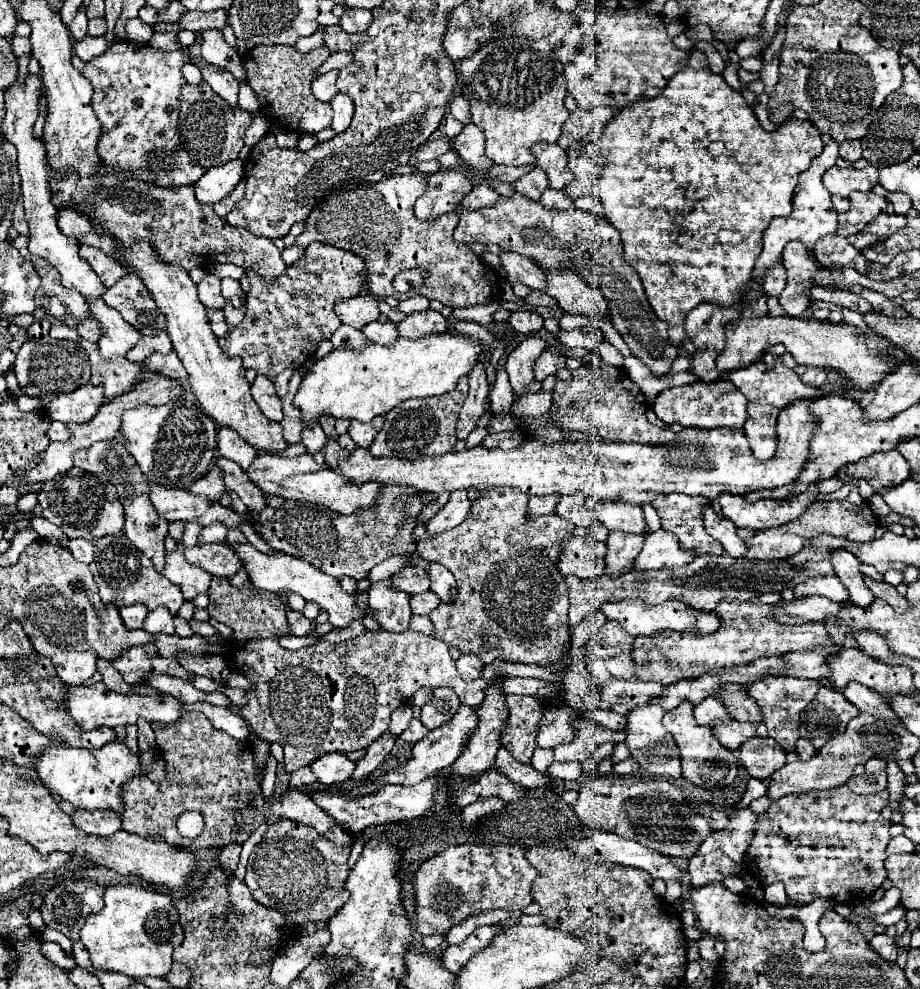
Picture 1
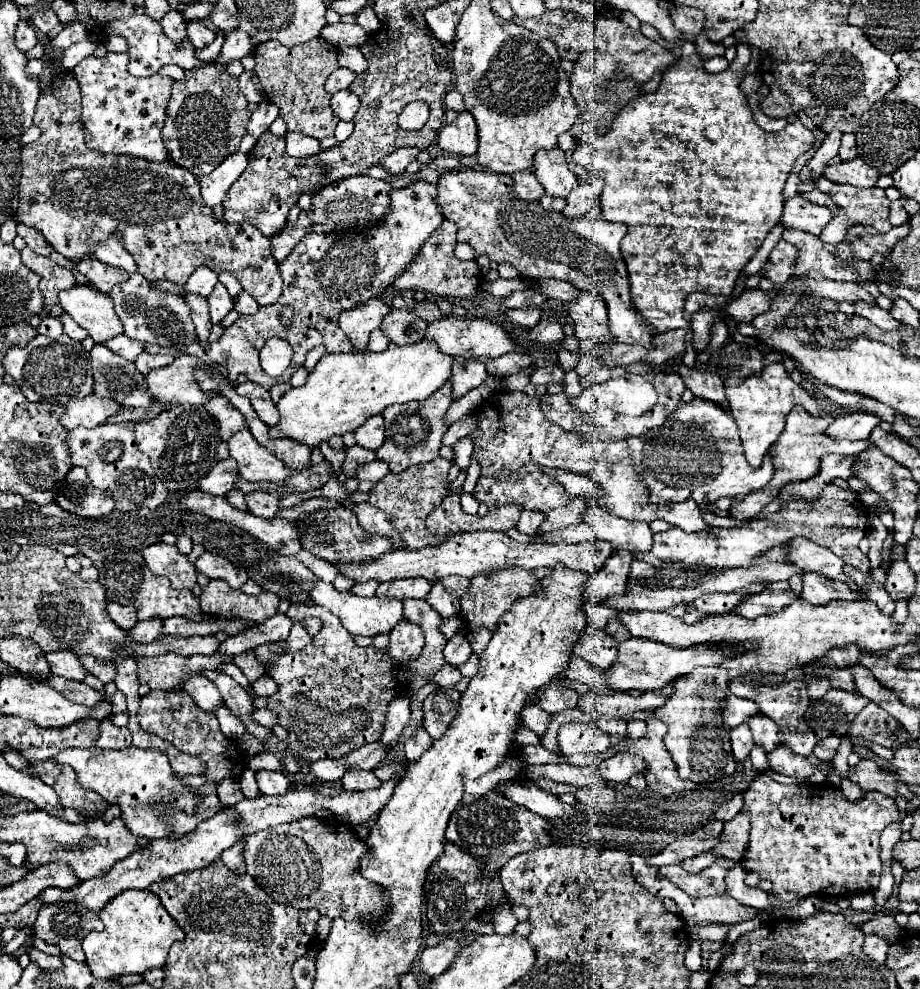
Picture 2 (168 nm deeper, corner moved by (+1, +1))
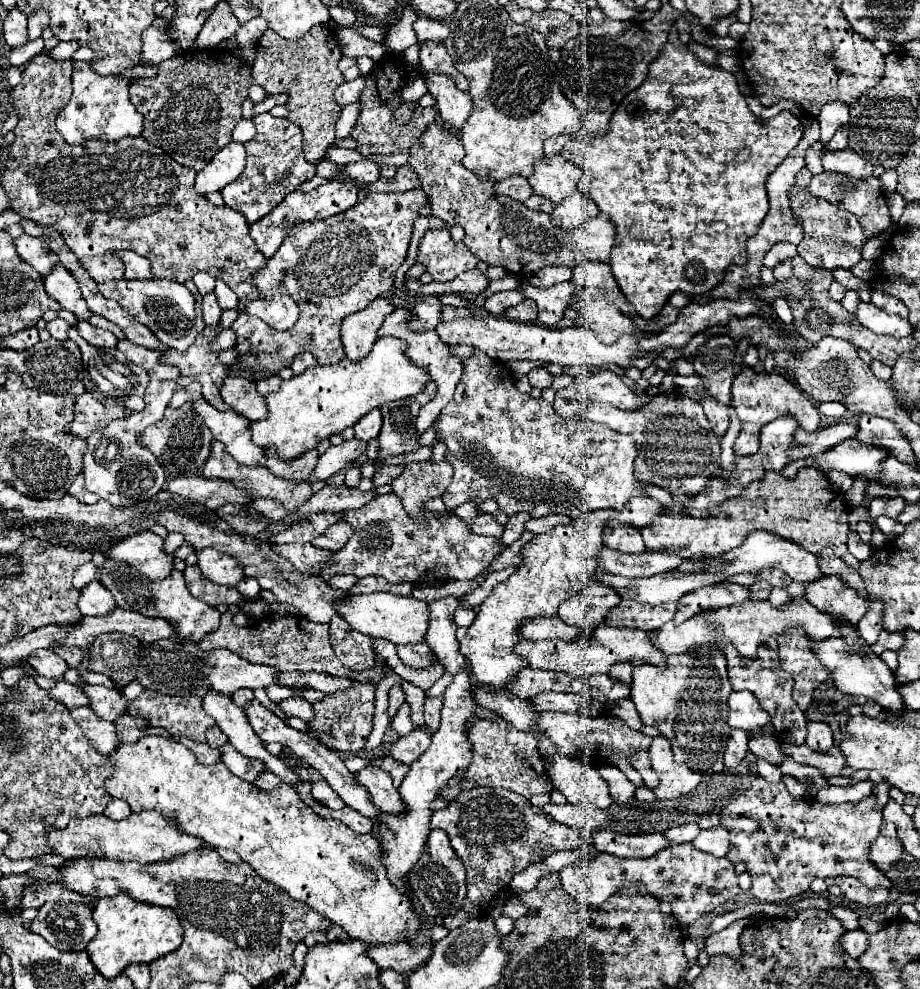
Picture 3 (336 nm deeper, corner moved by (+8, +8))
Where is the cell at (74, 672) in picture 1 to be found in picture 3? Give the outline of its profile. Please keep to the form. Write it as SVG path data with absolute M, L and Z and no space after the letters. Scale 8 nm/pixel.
M35 650L29 656L29 664L35 668L37 674L47 676L47 678L63 678L63 674L67 672L67 662L63 658L59 658L53 650Z

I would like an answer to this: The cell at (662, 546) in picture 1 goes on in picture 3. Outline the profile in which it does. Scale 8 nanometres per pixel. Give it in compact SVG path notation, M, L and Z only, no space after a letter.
M815 468L799 470L797 478L785 480L779 472L767 472L763 480L751 482L741 496L729 498L725 504L715 506L713 512L705 518L669 518L657 516L653 524L641 528L643 542L647 552L665 550L667 554L677 554L685 560L701 562L741 546L753 530L775 532L783 538L789 538L809 552L817 554L823 548L831 548L837 556L847 552L847 534L849 534L849 506L843 492L835 490L823 472Z

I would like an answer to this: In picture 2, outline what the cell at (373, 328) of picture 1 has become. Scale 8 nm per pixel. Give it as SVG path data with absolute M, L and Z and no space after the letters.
M392 309L388 317L382 321L384 335L388 335L396 345L408 345L408 343L422 341L426 327L428 323L416 317L408 309Z

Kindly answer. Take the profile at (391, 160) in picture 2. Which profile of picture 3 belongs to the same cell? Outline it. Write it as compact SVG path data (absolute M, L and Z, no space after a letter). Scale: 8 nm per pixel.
M363 158L363 160L359 160L359 162L351 162L351 164L347 164L345 166L345 176L347 178L353 178L353 180L357 180L357 182L361 182L361 184L369 184L369 182L375 182L375 180L379 180L379 164L375 162L375 160L369 160L369 158Z

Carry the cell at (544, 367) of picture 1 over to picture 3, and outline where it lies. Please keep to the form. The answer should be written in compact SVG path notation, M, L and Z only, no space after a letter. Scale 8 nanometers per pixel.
M539 366L539 368L533 368L529 374L529 382L531 382L531 386L537 386L537 388L549 388L551 386L551 382L553 382L553 376L547 372L547 368L543 368L543 366Z

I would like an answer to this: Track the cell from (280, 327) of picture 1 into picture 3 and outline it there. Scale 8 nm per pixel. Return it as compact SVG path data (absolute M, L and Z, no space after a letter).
M421 188L407 192L371 192L363 202L331 216L295 226L281 248L269 258L265 270L257 272L255 286L261 296L289 294L301 308L299 320L285 332L273 330L267 322L251 316L239 316L231 330L237 336L233 346L237 364L233 370L251 372L257 380L277 374L289 366L299 352L313 352L319 364L339 362L345 352L341 344L341 320L363 310L373 298L393 286L397 268L405 262L413 236L413 222L419 210L427 206L427 194Z

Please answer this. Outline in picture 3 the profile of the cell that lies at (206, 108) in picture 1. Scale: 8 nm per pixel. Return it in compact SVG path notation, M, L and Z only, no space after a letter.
M221 48L181 52L161 64L157 78L137 78L129 88L133 106L145 116L143 138L161 146L175 162L195 170L203 170L209 160L231 142L231 132L241 120L241 104L247 98L247 86L251 84L251 78L245 74L245 62L241 58L235 60L235 54L217 50Z

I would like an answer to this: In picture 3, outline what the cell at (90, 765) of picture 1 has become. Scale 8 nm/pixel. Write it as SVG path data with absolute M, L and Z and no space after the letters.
M143 736L139 742L133 742L133 744L121 744L117 746L117 750L113 754L107 756L111 766L115 768L113 776L109 776L105 780L105 790L113 796L113 798L121 798L125 800L129 806L131 806L131 812L143 812L143 810L157 810L161 814L165 814L167 818L175 820L177 822L177 828L179 830L185 830L187 834L193 834L201 840L205 840L209 846L213 848L229 848L233 852L237 852L241 856L243 862L247 862L261 878L267 878L269 882L273 882L275 886L279 886L281 890L285 890L293 900L301 900L305 904L309 904L311 908L315 908L319 914L323 914L325 918L329 918L333 924L339 924L351 938L361 938L365 944L387 944L387 942L399 942L403 938L411 938L417 928L419 928L419 918L417 918L417 912L413 910L413 906L409 904L409 898L405 898L401 892L395 890L395 886L387 880L385 876L385 866L381 864L379 860L379 842L373 834L359 834L359 832L353 832L347 824L339 822L339 820L331 820L331 818L321 818L319 814L315 814L303 800L299 800L297 792L291 788L291 786L279 786L275 790L259 790L255 784L249 784L241 778L237 778L235 774L229 774L229 768L223 766L223 762L217 762L217 764L211 764L211 766L203 766L195 760L195 756L181 744L177 742L175 738L163 738L163 736Z

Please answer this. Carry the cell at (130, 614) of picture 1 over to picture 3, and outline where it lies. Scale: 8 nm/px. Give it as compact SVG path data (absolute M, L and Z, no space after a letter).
M93 580L81 590L79 598L79 610L83 616L105 616L113 608L117 608L111 592L101 586L101 582Z

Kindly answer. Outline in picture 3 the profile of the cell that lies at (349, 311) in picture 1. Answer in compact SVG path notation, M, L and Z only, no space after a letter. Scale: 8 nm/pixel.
M375 298L365 310L355 312L341 322L341 340L349 360L365 358L371 352L371 346L377 340L377 328L393 310L395 308L387 300Z

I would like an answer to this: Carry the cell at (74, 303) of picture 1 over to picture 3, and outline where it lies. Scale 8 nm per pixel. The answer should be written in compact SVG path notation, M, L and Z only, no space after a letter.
M23 234L15 240L15 246L17 246L19 256L29 266L33 266L41 276L49 274L49 268L53 268L59 262L57 254L53 254L53 250L49 250L49 244L43 238L33 238L33 236Z

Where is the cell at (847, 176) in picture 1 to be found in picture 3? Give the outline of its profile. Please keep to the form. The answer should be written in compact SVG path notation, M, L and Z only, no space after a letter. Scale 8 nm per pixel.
M849 148L837 150L837 152L825 152L821 162L823 162L825 172L837 172L851 178L859 178L859 180L865 180L873 174L873 166Z

